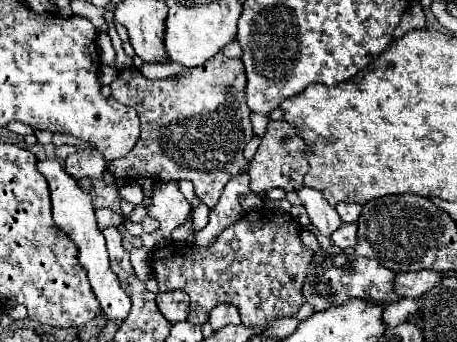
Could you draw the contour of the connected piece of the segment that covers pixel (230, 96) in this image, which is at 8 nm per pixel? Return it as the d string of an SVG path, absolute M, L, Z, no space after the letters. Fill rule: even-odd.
M223 54L213 56L213 60L207 60L203 66L185 70L177 76L165 78L165 80L147 80L141 76L137 68L121 70L117 80L111 84L113 98L125 106L133 106L141 120L141 136L133 150L123 156L121 160L115 160L109 164L109 172L115 178L135 182L137 178L151 176L155 182L179 182L179 180L191 180L195 184L197 198L213 208L219 202L219 196L225 188L225 184L245 172L245 144L253 138L251 132L251 112L245 104L245 66L241 58L227 58Z

